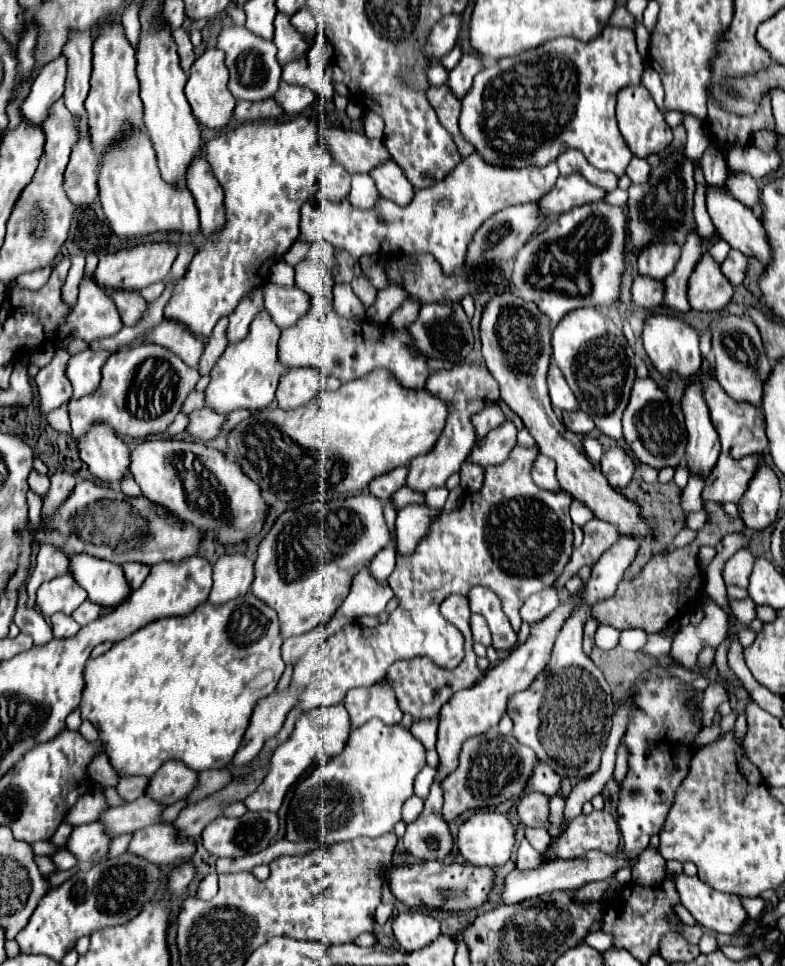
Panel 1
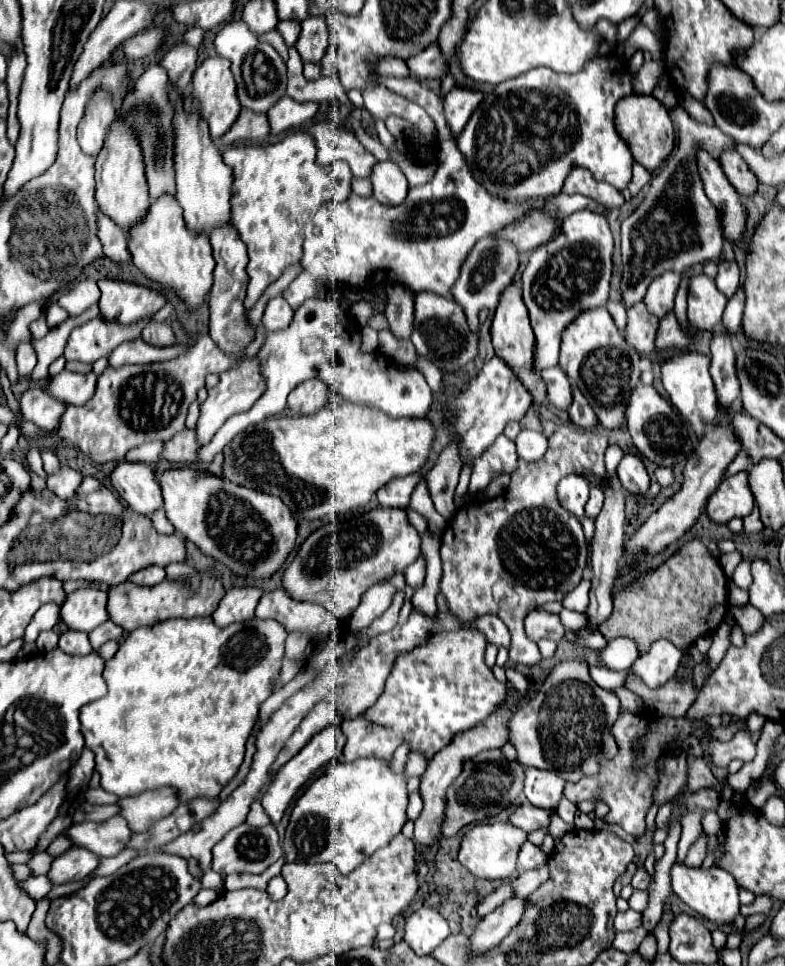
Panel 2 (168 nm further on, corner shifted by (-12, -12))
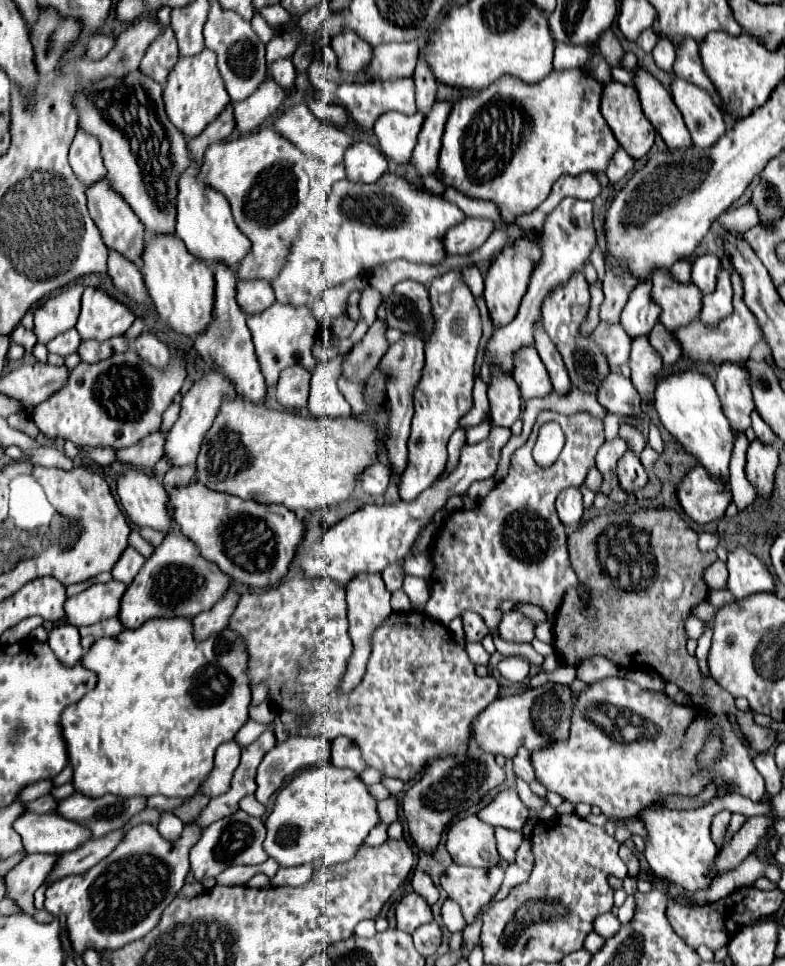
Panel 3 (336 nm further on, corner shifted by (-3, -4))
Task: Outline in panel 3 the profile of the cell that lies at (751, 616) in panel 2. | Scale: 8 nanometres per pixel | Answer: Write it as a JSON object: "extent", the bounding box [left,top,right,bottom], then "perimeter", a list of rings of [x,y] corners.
{"extent":[708,589,736,609],"perimeter":[[[714,589],[714,591],[710,591],[710,595],[708,595],[708,601],[716,607],[716,609],[720,609],[720,607],[724,607],[724,605],[730,605],[730,603],[734,603],[736,599],[732,597],[732,593],[730,591],[726,591],[726,589]]]}

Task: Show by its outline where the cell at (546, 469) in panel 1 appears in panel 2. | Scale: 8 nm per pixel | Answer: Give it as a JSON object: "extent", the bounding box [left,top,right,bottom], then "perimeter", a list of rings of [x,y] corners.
{"extent":[557,475,591,521],"perimeter":[[[569,475],[569,477],[561,479],[557,485],[559,503],[569,513],[579,517],[579,521],[583,521],[583,517],[585,517],[585,501],[589,499],[589,489],[591,489],[589,483],[577,475]]]}

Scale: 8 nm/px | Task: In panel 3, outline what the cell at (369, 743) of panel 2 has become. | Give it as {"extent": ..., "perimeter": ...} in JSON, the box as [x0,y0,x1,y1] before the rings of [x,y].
{"extent":[332,737,368,773],"perimeter":[[[336,737],[332,741],[332,765],[348,767],[356,773],[362,773],[368,767],[360,753],[360,747],[348,737]]]}

